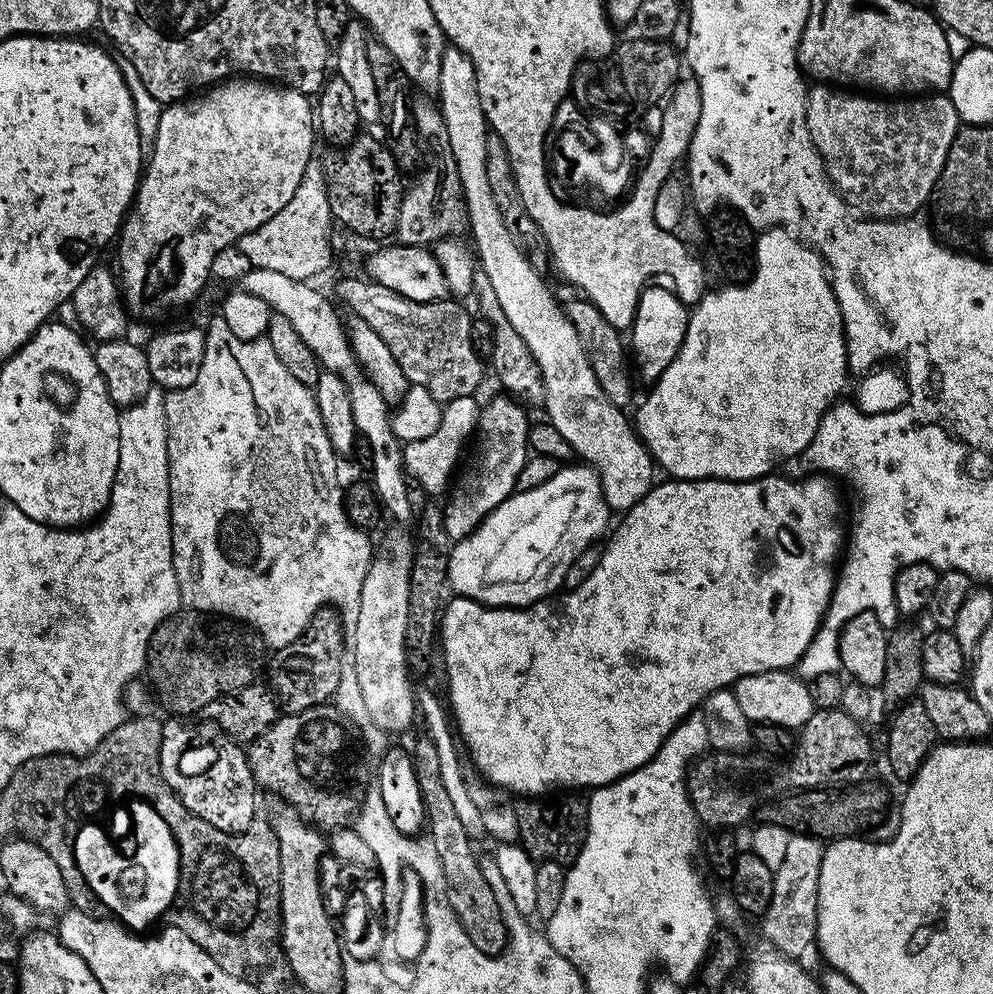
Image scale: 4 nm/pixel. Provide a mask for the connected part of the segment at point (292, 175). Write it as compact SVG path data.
M229 78L223 82L217 83L215 86L209 87L207 90L201 91L199 94L193 95L191 98L185 98L177 103L167 105L167 107L163 109L161 121L158 125L157 142L154 143L154 156L143 165L140 183L136 186L136 195L128 209L128 214L125 216L123 224L120 226L118 243L115 245L115 248L117 247L116 264L120 267L120 272L118 270L118 289L119 295L122 297L123 307L127 309L131 315L133 312L136 316L160 316L163 312L172 312L175 308L186 307L187 304L203 290L204 283L209 282L211 277L211 262L214 256L218 254L220 250L235 245L246 234L250 234L250 230L257 230L258 226L262 226L262 222L266 222L268 219L272 218L274 214L277 214L278 210L281 210L282 206L286 206L286 202L290 202L290 198L293 197L295 190L298 188L298 184L306 174L306 166L314 159L314 152L312 152L312 136L314 140L314 108L310 103L309 97L303 96L301 92L294 91L293 88L277 86L275 83L259 78Z

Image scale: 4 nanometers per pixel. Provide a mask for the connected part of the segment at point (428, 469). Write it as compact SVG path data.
M470 395L460 396L445 403L438 422L438 430L434 430L434 434L429 434L426 438L409 440L403 445L405 473L418 478L418 482L422 482L422 486L428 491L429 497L440 498L440 495L443 497L457 475L456 463L464 452L464 443L468 439L469 441L473 439L478 428L481 405L476 404L476 400L475 395Z

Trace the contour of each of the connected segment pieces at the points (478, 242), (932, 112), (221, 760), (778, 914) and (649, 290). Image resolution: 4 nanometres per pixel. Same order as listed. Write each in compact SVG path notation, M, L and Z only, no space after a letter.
M455 46L445 47L442 54L442 66L438 74L438 86L435 91L440 95L438 107L442 118L446 122L446 134L450 134L450 150L454 154L454 167L456 179L460 182L460 191L466 211L466 228L472 231L471 243L474 245L475 255L478 257L478 268L483 279L490 286L494 286L494 294L498 297L498 306L510 318L510 326L526 342L530 354L538 362L538 370L542 370L544 383L543 411L548 411L547 423L562 434L562 438L572 447L577 457L581 456L585 465L596 469L600 476L600 485L604 500L608 503L613 513L623 514L628 512L635 504L642 502L646 494L657 483L658 465L648 453L648 445L640 441L636 435L633 421L624 417L623 407L616 407L611 399L603 392L595 377L591 363L588 361L582 338L578 330L571 324L567 311L552 297L548 284L536 273L536 268L527 260L525 249L519 240L515 240L506 230L506 222L502 222L502 214L494 203L494 194L490 191L490 181L486 175L486 138L489 134L488 119L482 110L482 98L478 98L478 78L474 70L474 62L461 48Z
M836 86L808 88L806 126L832 187L859 215L877 220L915 217L916 211L935 193L946 154L962 126L954 102L948 94L924 94L919 98L896 98L893 104L887 104L884 101L887 99L871 100L868 97L871 95L855 96L852 92L855 91L841 90Z
M168 718L161 726L161 754L160 777L170 786L170 790L180 801L186 810L190 810L193 816L214 826L223 832L239 834L249 828L258 819L256 812L256 795L258 789L256 779L248 765L247 751L236 741L230 739L225 732L220 731L215 724L191 724L188 718Z
M797 836L790 838L786 849L786 862L778 866L773 878L773 898L769 908L762 915L764 936L769 945L776 947L783 956L799 958L806 946L816 944L816 923L818 922L818 874L822 870L822 858L825 845L815 836Z
M645 287L644 291L640 293L630 329L630 335L632 335L630 356L633 361L636 359L635 371L637 368L641 378L649 380L649 382L659 380L660 375L666 370L666 366L670 366L670 362L674 362L678 350L682 350L682 342L686 338L690 315L689 305L682 303L671 287L652 287Z

